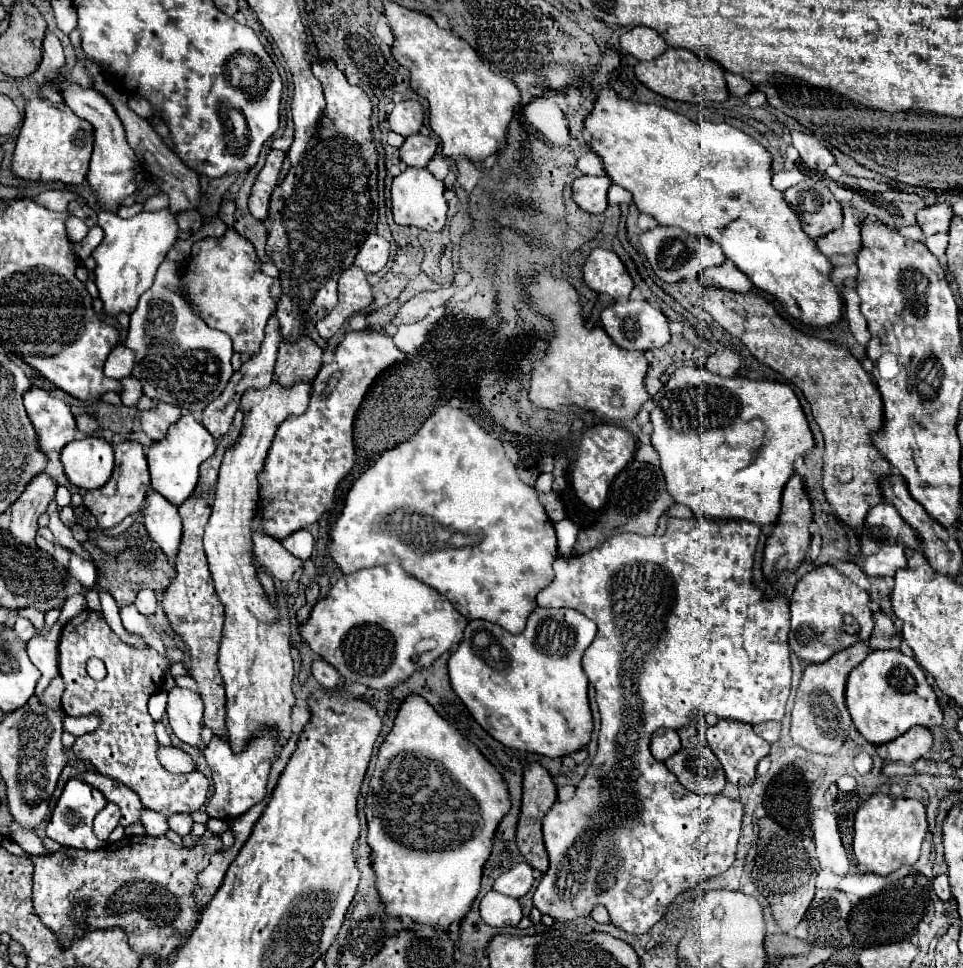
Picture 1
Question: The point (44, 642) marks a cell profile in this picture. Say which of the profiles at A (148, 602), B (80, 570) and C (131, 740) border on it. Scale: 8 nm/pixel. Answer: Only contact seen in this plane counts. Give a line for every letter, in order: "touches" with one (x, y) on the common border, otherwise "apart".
A: apart
B: apart
C: touches (58, 651)

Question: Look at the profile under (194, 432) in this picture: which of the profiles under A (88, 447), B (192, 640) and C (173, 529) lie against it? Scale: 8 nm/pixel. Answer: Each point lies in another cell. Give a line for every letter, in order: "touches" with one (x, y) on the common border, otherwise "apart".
A: apart
B: touches (199, 474)
C: touches (164, 497)

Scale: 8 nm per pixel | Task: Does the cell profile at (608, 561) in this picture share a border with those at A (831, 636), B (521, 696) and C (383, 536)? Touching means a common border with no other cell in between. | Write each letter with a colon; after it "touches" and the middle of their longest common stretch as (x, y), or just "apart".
A: touches (790, 619)
B: touches (593, 638)
C: touches (550, 583)

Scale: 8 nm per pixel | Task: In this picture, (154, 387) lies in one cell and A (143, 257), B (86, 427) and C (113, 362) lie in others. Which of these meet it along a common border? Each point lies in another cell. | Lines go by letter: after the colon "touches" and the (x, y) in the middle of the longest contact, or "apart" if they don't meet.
A: touches (149, 288)
B: apart
C: touches (133, 355)

